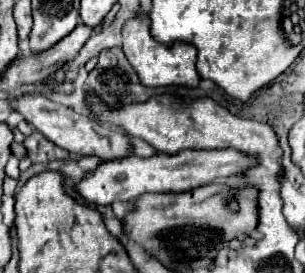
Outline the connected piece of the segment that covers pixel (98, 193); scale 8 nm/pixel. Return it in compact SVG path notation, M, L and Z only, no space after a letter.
M219 149L219 151L181 151L177 155L157 153L153 157L121 157L113 161L103 161L97 169L89 171L79 183L77 193L93 205L111 205L115 201L133 201L145 193L181 193L193 187L205 185L213 179L227 179L239 175L255 161L235 149Z

